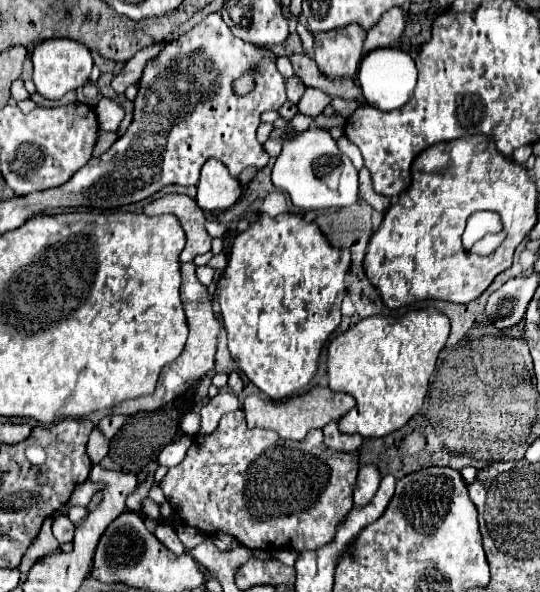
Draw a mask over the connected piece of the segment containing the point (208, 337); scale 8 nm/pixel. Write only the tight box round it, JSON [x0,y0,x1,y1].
[111,262,221,416]

